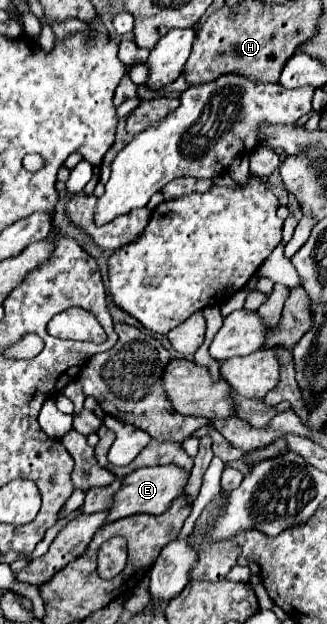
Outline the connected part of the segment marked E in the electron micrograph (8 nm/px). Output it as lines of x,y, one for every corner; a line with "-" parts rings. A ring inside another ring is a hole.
168,464
168,466
152,466
152,468
138,468
132,474
128,474
122,482
120,492
116,494
116,500
110,508
110,516
108,522
124,518
124,516
132,516
132,514
164,514
170,504
184,494
184,488
188,484
190,472
176,466
176,464

